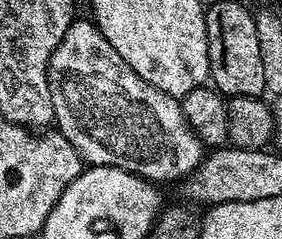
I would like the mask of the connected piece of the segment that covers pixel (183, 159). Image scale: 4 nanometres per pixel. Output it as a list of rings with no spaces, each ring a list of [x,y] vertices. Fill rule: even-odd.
[[[73,20],[66,31],[62,43],[54,51],[48,61],[48,82],[54,107],[54,125],[59,133],[70,139],[73,147],[79,151],[81,158],[89,166],[113,165],[131,173],[137,173],[146,181],[176,181],[192,173],[206,156],[206,146],[194,135],[194,131],[186,123],[184,112],[177,98],[166,95],[166,91],[158,91],[142,75],[138,75],[110,47],[110,43],[91,20]]]

